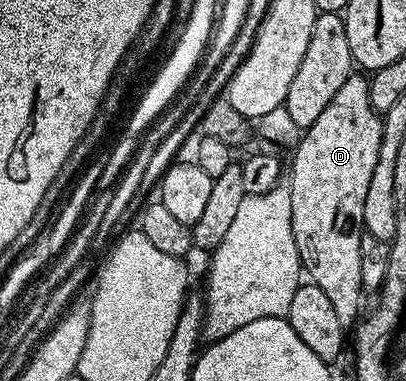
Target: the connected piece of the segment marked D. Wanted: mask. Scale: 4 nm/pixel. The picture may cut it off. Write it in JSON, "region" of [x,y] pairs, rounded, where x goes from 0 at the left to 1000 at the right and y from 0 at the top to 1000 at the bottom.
{"region":[[[899,197],[860,199],[828,252],[808,268],[798,294],[764,336],[744,349],[732,388],[722,391],[724,423],[709,430],[709,486],[719,520],[719,617],[736,651],[744,711],[761,738],[788,751],[825,808],[828,835],[847,871],[865,869],[887,835],[887,793],[897,780],[887,701],[887,646],[897,601],[897,517],[906,509],[906,478],[916,478],[916,446],[926,446],[926,415],[941,370],[941,304],[911,273],[911,215]]]}

